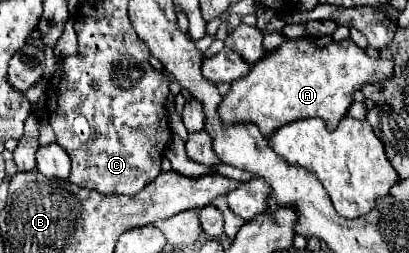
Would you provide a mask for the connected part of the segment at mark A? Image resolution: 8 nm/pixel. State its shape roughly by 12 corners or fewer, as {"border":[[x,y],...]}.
{"border":[[349,38],[283,42],[235,80],[225,124],[335,128],[393,62]]}

